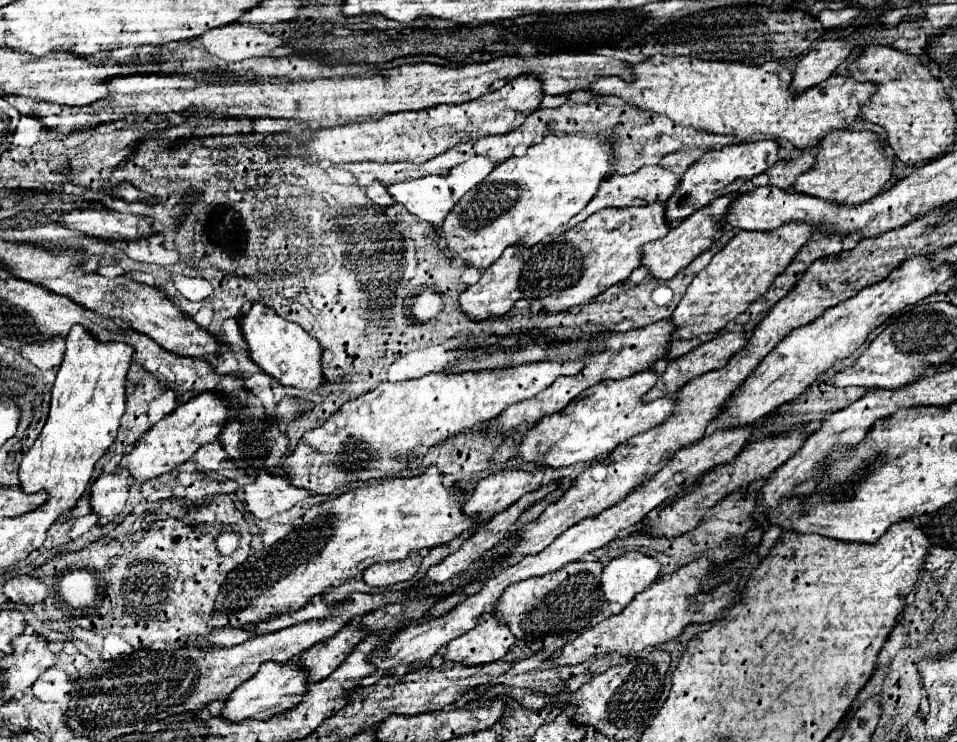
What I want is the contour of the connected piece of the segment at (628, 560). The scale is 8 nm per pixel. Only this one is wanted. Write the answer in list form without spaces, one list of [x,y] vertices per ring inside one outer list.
[[[637,550],[613,558],[601,574],[601,588],[607,602],[619,602],[627,606],[631,598],[643,592],[659,576],[659,562]]]

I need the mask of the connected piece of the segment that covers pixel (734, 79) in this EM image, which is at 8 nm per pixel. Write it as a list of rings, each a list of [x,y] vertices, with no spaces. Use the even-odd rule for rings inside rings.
[[[657,54],[641,64],[633,66],[635,82],[627,84],[621,78],[599,78],[591,92],[597,96],[619,96],[627,104],[633,104],[641,110],[667,114],[679,126],[695,126],[699,130],[707,130],[711,134],[731,134],[739,140],[751,140],[753,134],[765,134],[771,138],[789,140],[793,146],[801,150],[815,150],[817,144],[833,130],[843,130],[851,122],[857,120],[859,106],[869,100],[875,92],[875,84],[861,84],[851,76],[831,76],[823,84],[809,88],[807,92],[793,96],[789,90],[791,72],[781,62],[765,62],[763,66],[749,66],[743,62],[705,62],[693,56],[663,56]]]

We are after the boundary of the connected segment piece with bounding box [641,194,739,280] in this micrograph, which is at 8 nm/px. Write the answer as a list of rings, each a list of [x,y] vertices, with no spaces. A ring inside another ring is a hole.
[[[739,194],[719,196],[717,200],[713,200],[711,204],[701,208],[699,212],[695,212],[689,218],[685,218],[683,222],[679,222],[675,228],[671,228],[665,238],[649,242],[649,244],[643,244],[643,248],[641,248],[641,266],[645,266],[649,270],[649,278],[669,280],[679,270],[687,268],[687,264],[691,264],[691,260],[695,260],[701,252],[705,252],[715,242],[715,234],[721,230],[721,220],[723,220],[727,208],[731,206],[731,202],[737,196]]]

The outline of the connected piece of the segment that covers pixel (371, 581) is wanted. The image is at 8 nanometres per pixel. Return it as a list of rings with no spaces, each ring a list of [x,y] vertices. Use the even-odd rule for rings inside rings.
[[[411,552],[411,556],[407,556],[407,560],[403,560],[403,562],[373,564],[371,568],[367,568],[363,572],[363,580],[369,586],[387,588],[387,586],[393,586],[393,584],[413,578],[413,574],[419,570],[419,566],[421,566],[421,554]]]

